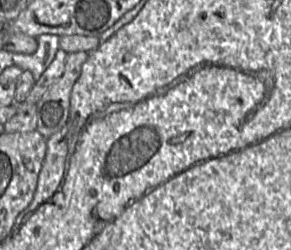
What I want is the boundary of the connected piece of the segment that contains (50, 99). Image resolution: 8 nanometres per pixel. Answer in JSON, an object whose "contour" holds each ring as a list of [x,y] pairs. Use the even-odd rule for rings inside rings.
{"contour":[[[87,52],[67,53],[62,76],[49,88],[37,103],[36,130],[48,139],[66,124],[69,116],[70,95],[81,74]]]}

